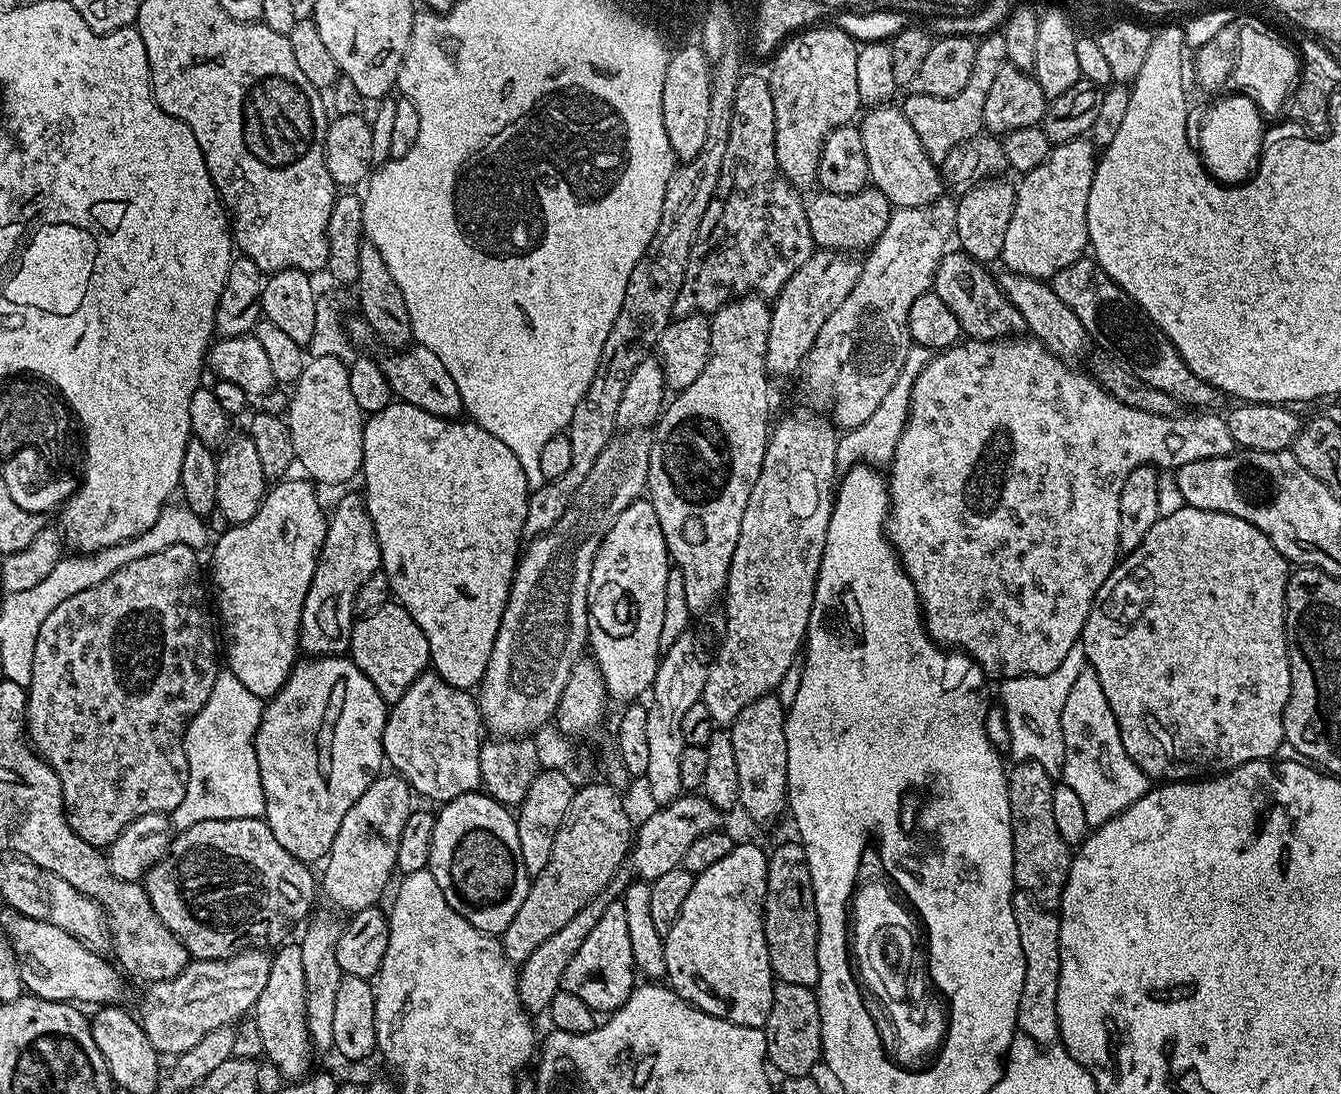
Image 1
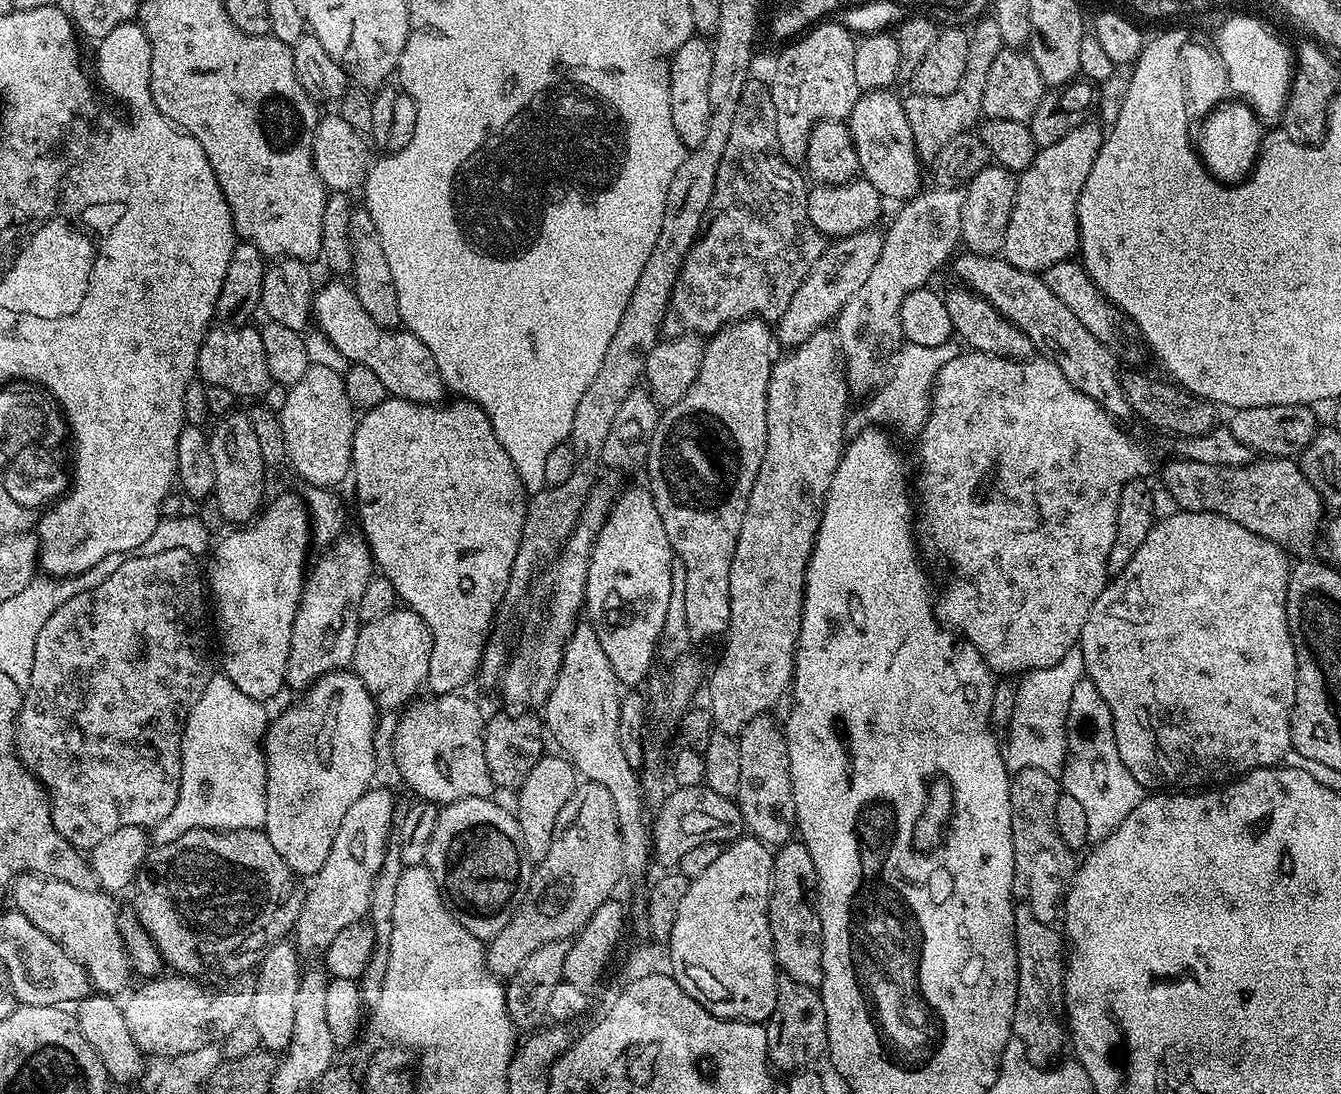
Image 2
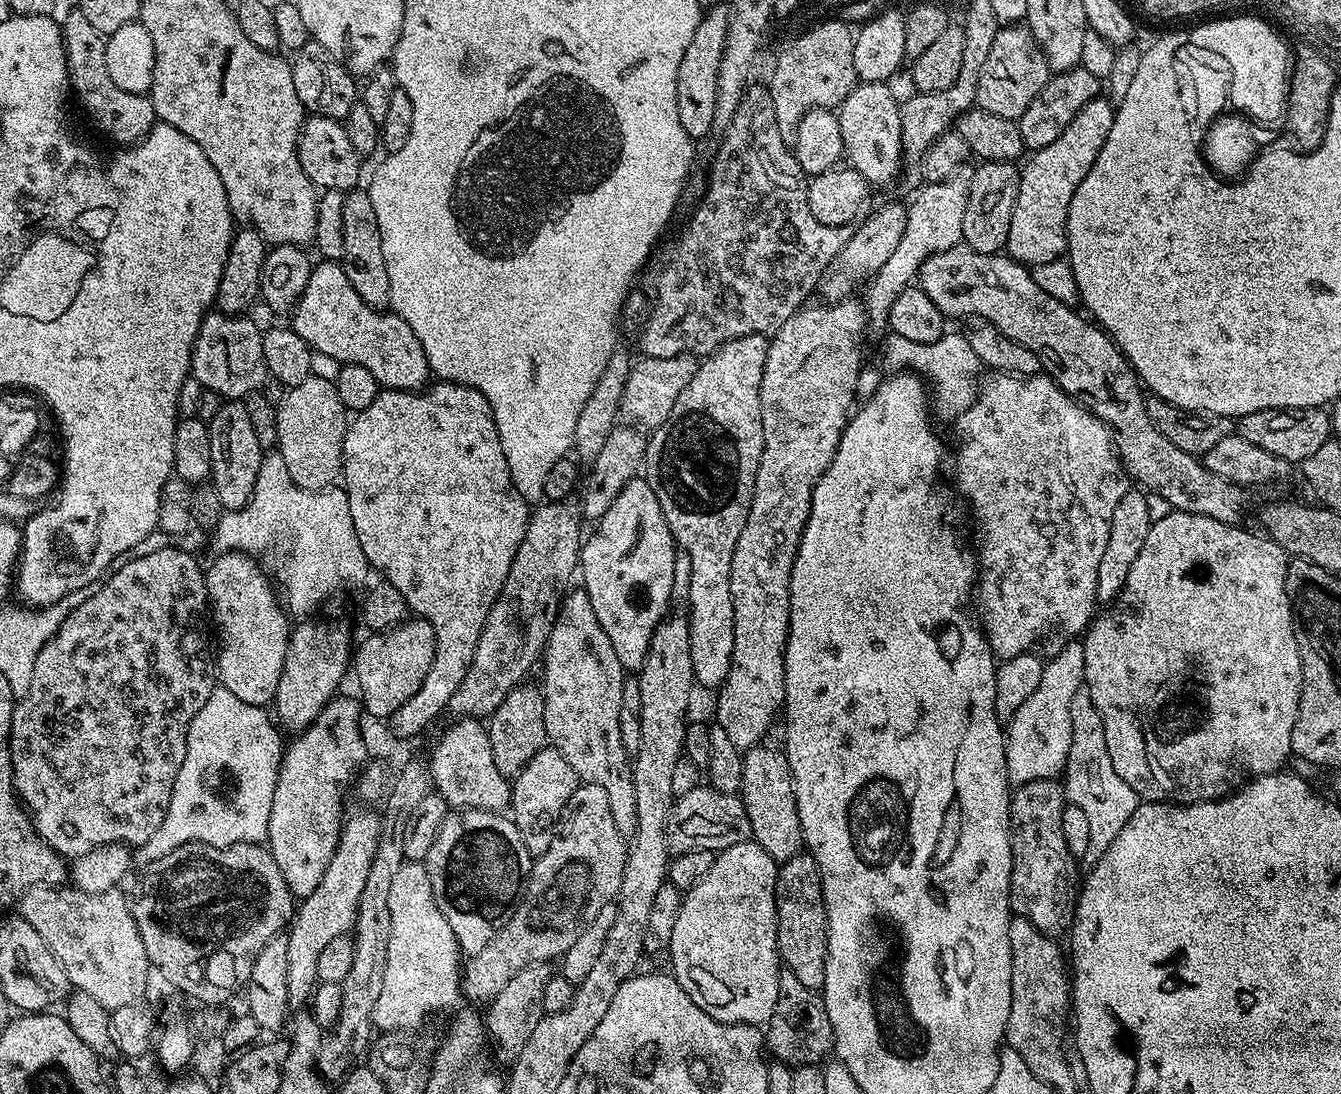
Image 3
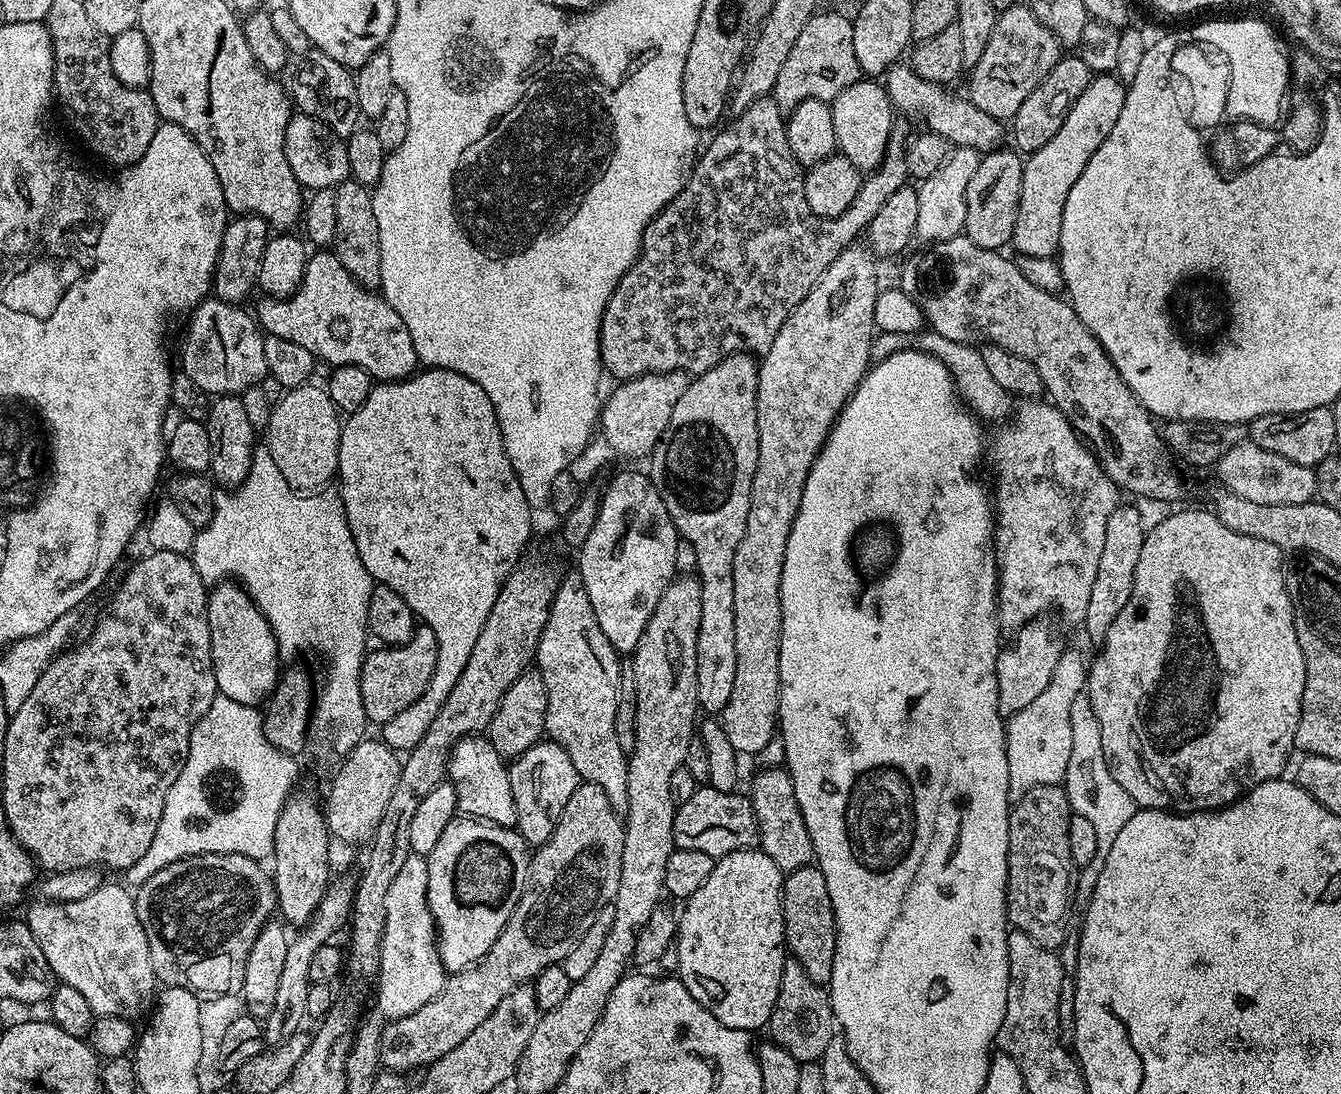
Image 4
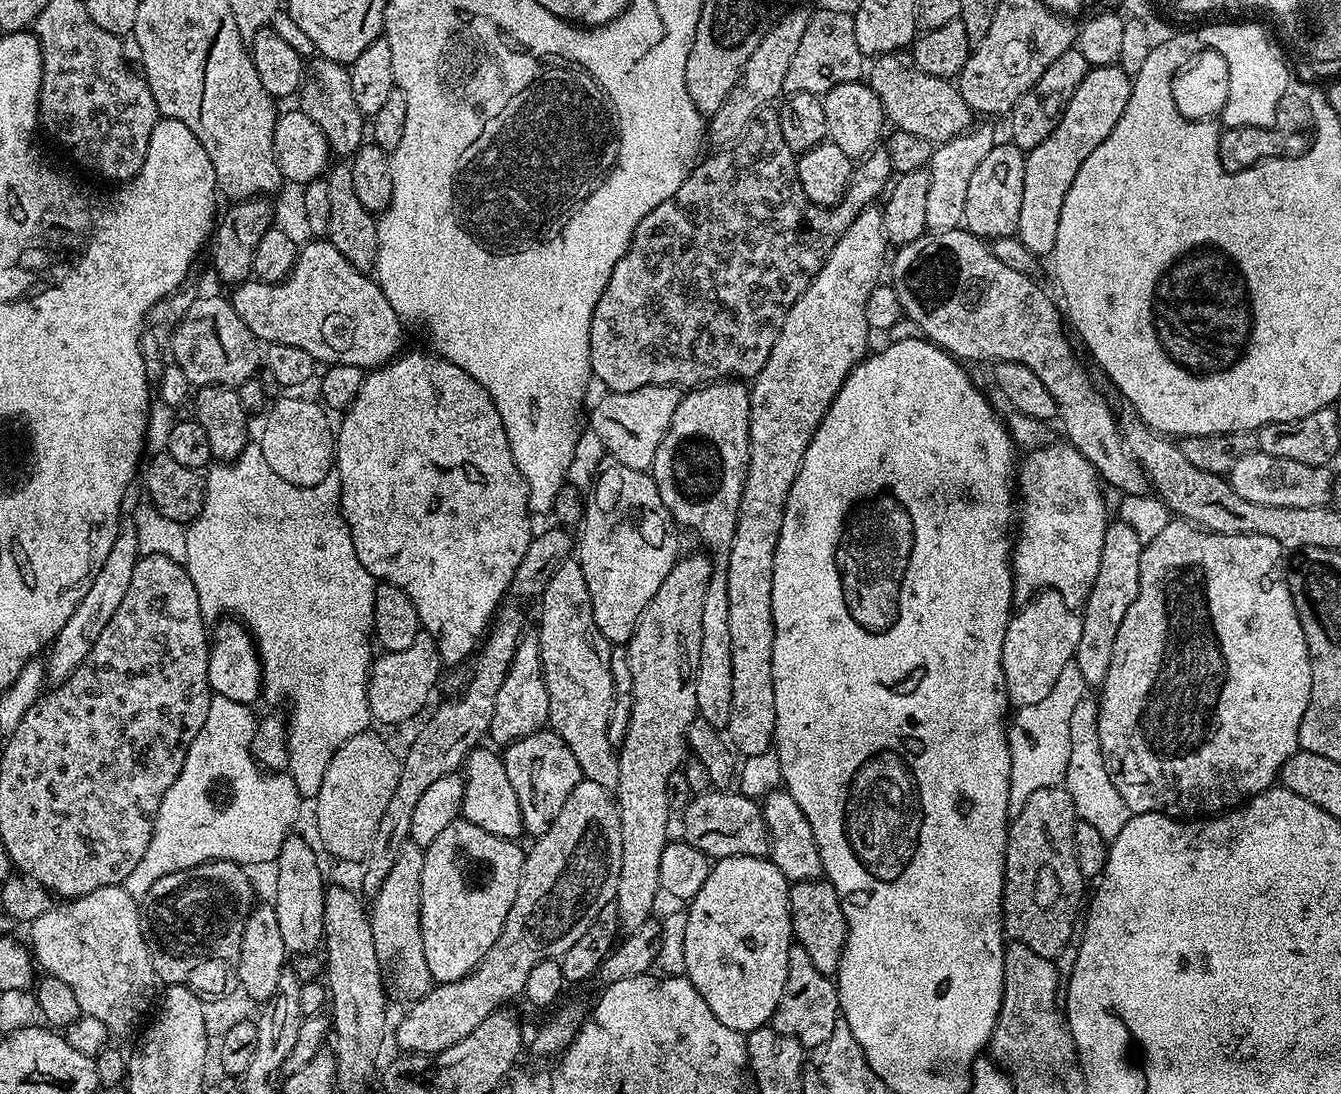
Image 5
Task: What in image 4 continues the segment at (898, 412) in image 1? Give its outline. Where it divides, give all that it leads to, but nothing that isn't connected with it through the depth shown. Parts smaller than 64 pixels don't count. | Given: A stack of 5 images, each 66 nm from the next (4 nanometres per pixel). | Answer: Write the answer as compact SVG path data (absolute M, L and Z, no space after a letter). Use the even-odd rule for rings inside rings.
M921 330L914 334L880 332L872 337L872 360L879 362L887 356L893 356L896 352L903 352L905 348L913 348L915 352L929 352L931 356L941 360L950 370L961 400L977 417L983 418L985 421L987 421L986 419L992 420L995 416L1002 415L1008 407L1010 407L1009 409L1013 407L1013 397L1009 396L1006 390L1002 390L1002 386L998 386L998 382L994 382L994 377L990 375L990 369L987 368L986 362L982 362L979 347L954 342L954 338L946 338L931 330Z

